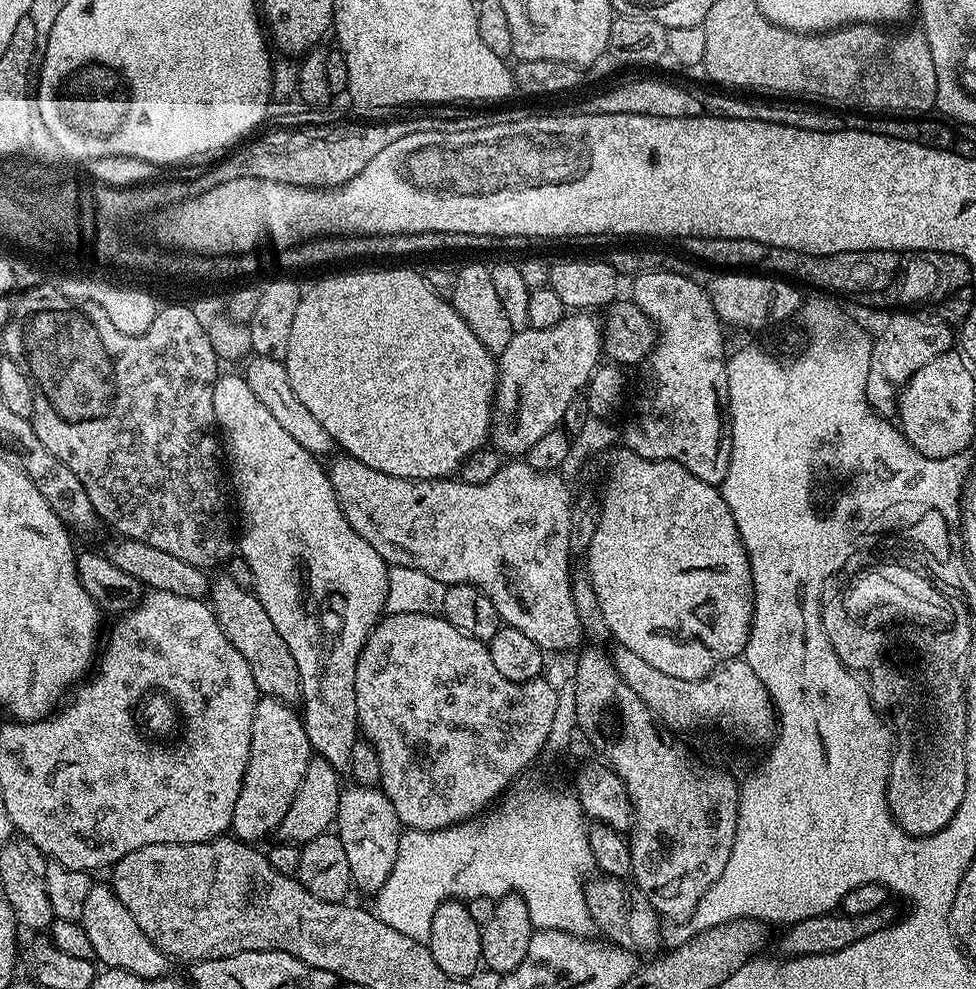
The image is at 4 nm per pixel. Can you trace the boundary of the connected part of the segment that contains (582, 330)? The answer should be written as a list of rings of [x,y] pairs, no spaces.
[[[584,310],[565,314],[558,326],[546,330],[521,328],[513,331],[510,346],[498,353],[496,374],[496,399],[494,401],[494,444],[505,457],[520,458],[528,453],[546,434],[561,427],[566,408],[587,389],[593,372],[602,364],[604,334],[602,324],[595,315]]]

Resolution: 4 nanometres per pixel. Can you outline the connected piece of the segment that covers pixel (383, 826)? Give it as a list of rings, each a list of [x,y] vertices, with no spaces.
[[[352,784],[345,787],[339,796],[336,815],[336,835],[345,847],[349,859],[353,887],[362,892],[375,894],[385,885],[397,861],[398,842],[402,825],[394,806],[379,787]]]

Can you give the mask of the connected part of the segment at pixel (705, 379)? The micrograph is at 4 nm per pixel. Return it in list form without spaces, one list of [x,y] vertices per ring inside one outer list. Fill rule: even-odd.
[[[652,272],[642,273],[631,281],[632,292],[630,298],[644,311],[644,313],[652,319],[652,323],[658,329],[658,339],[652,353],[638,365],[640,377],[636,380],[636,401],[632,404],[632,413],[628,416],[628,421],[622,424],[622,440],[626,445],[627,451],[637,452],[642,458],[650,458],[651,460],[669,460],[670,462],[678,462],[682,466],[686,466],[686,470],[690,470],[690,474],[694,474],[694,478],[702,478],[702,482],[723,485],[726,478],[726,470],[730,466],[730,454],[732,453],[732,425],[728,418],[728,360],[726,352],[724,356],[724,331],[725,325],[718,318],[718,314],[712,305],[712,299],[708,296],[708,288],[699,284],[699,279],[692,279],[682,274]]]

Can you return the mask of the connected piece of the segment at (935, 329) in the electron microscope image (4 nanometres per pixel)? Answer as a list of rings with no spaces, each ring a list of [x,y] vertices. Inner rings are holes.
[[[900,310],[897,316],[888,320],[888,325],[872,342],[870,354],[870,370],[866,374],[866,398],[872,411],[881,418],[892,418],[897,415],[900,393],[910,382],[910,378],[926,362],[934,362],[934,358],[949,351],[954,344],[954,332],[943,319],[927,320],[924,316],[915,316],[915,311]]]

